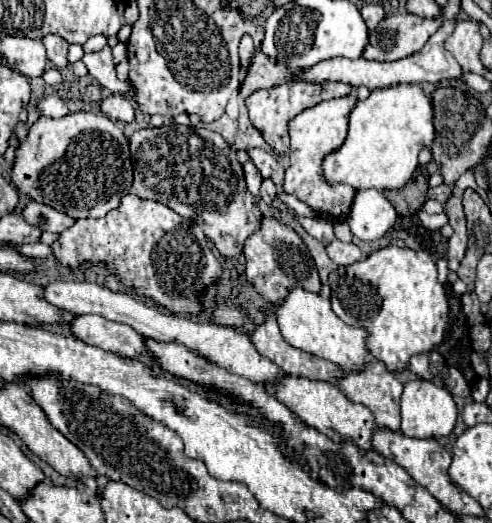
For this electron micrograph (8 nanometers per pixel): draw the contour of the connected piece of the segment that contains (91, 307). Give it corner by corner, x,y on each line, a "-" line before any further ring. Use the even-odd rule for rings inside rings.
69,280
69,282
47,282
43,286
43,296
45,302
49,302
55,308
73,312
73,314
101,314
109,320
115,322
123,322
129,324
131,328
135,328
141,336
145,338
155,338
159,342
171,342
177,340
181,344
185,344
187,348
195,350
197,354
213,360
217,366
227,368
233,374
245,376
253,382
271,382
273,378
281,376
283,372
279,370
279,366
275,366
273,362
265,360
251,344
249,336
239,332
237,328
227,328
227,326
219,326
219,324
203,324
203,322
191,322
187,318
175,316
171,312
163,312
155,306
147,306
145,302
133,298
131,294
121,294
121,292
111,292
103,286
91,284
91,282
81,282
81,280

